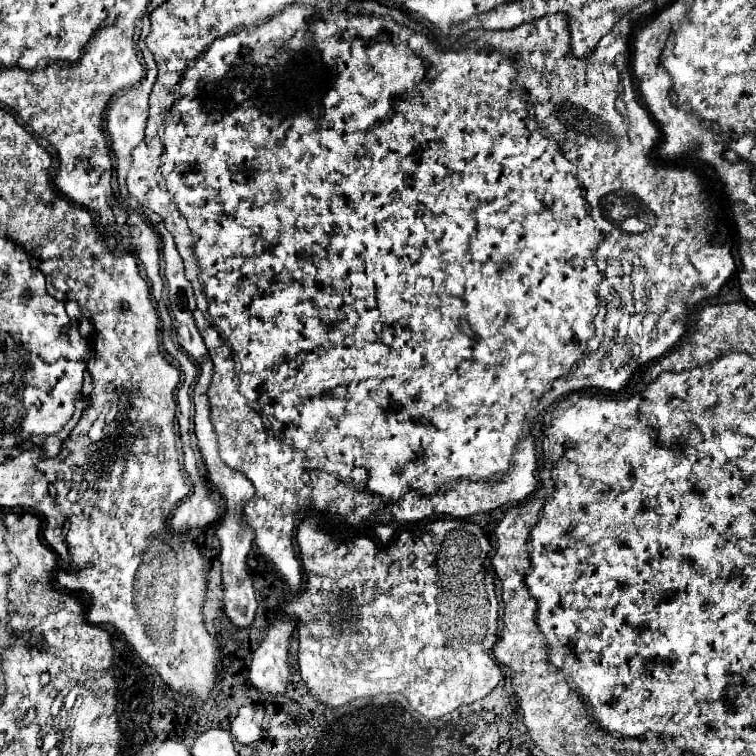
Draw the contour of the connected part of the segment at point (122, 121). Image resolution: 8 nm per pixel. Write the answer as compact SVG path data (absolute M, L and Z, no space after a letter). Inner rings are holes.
M148 54L148 78L144 78L140 82L138 88L128 88L124 90L122 96L118 96L114 102L116 106L110 106L108 114L106 114L106 124L108 124L108 134L112 138L112 150L114 150L114 156L116 156L116 176L118 176L118 184L120 184L120 194L124 200L128 200L128 190L126 190L126 174L128 174L128 168L130 168L130 162L132 162L132 156L130 152L140 144L140 140L144 138L144 126L146 126L146 120L148 120L148 96L150 96L150 90L154 86L154 80L156 80L156 62L154 58Z

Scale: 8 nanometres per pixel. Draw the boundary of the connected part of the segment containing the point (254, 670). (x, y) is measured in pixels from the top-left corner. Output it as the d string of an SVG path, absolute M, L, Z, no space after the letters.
M294 620L272 624L264 642L250 662L250 682L268 694L284 694L290 676L290 638L296 628Z

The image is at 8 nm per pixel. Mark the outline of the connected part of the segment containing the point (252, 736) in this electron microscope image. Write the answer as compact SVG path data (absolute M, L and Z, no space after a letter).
M242 706L238 710L238 716L232 722L230 732L240 744L252 744L260 738L260 724L256 722L254 706Z

